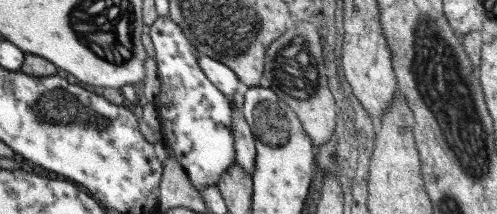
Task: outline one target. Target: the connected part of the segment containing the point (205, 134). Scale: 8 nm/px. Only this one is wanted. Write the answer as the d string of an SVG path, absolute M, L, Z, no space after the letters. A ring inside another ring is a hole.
M159 16L149 26L153 58L157 67L159 92L154 108L159 116L161 140L168 155L173 155L189 182L201 192L216 184L224 170L232 165L234 146L231 132L231 97L221 94L202 73L197 52L181 28L167 16Z

